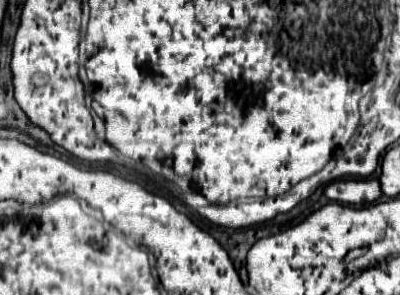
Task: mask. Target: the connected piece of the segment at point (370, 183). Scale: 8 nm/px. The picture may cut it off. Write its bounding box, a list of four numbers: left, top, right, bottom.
[325,179,383,205]

